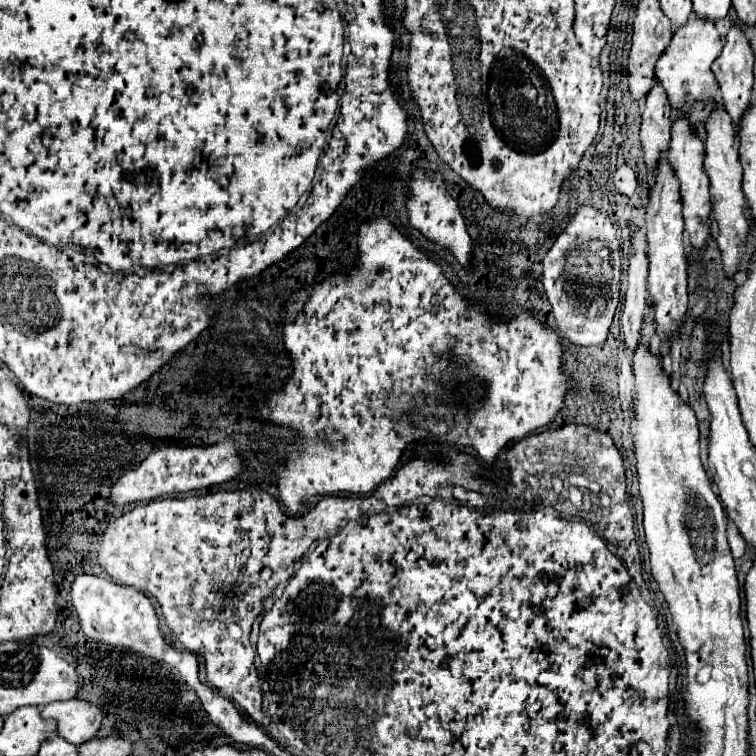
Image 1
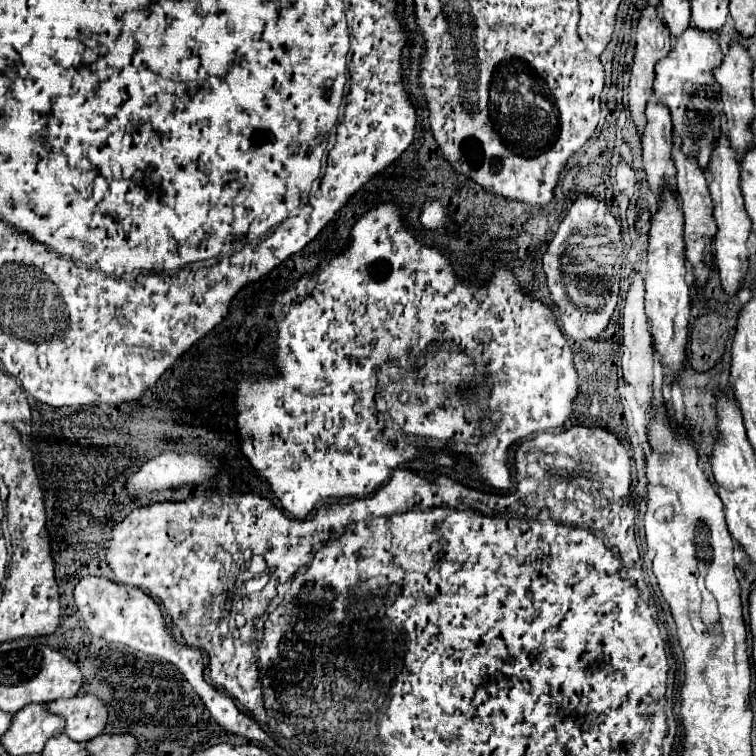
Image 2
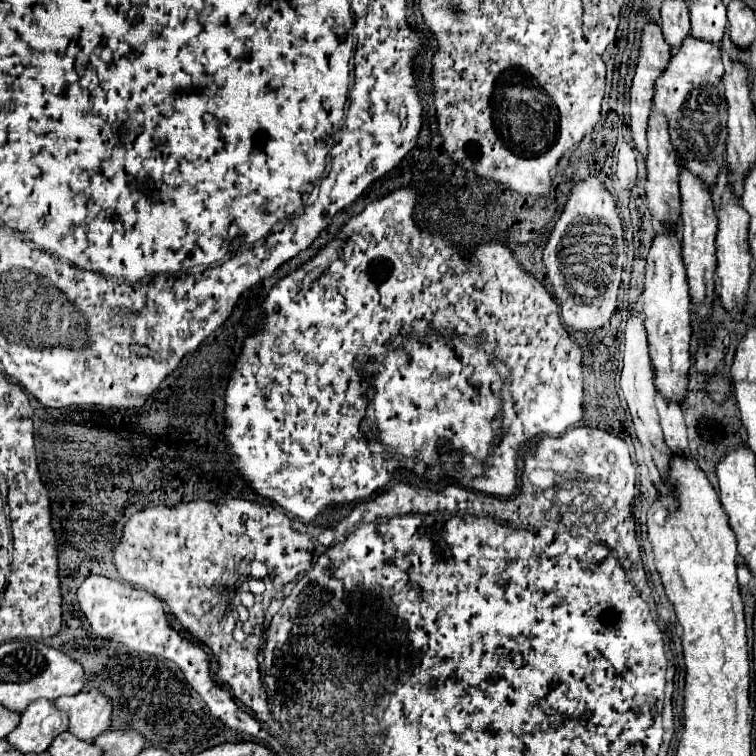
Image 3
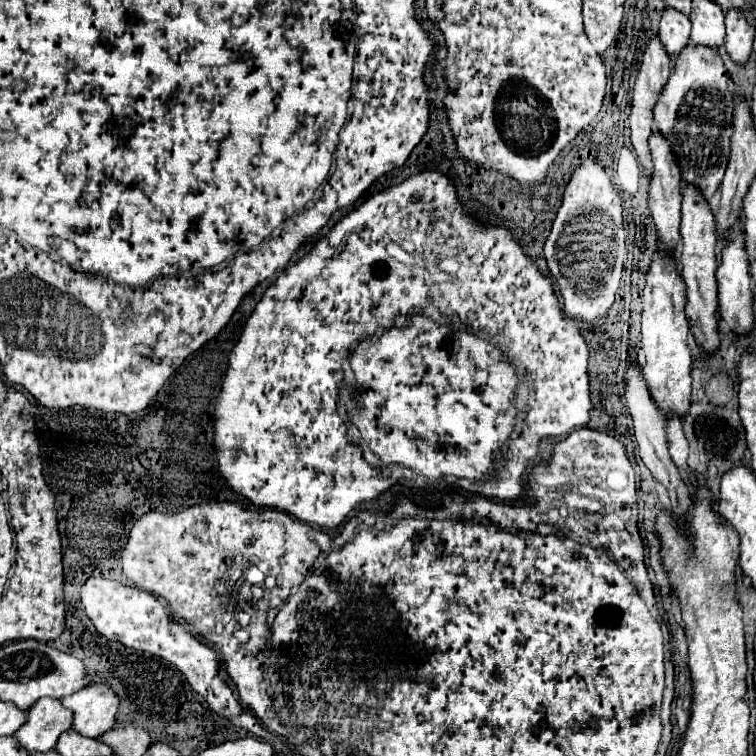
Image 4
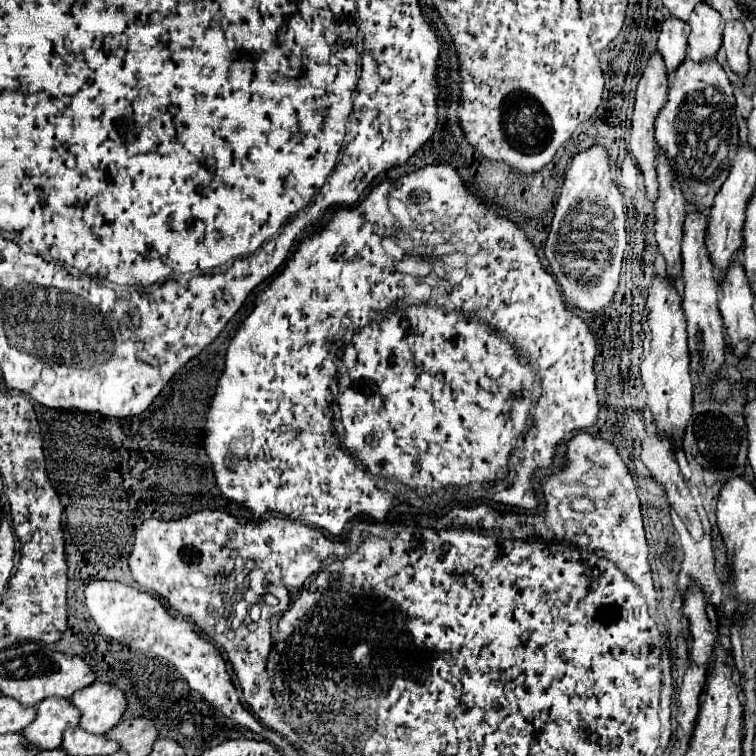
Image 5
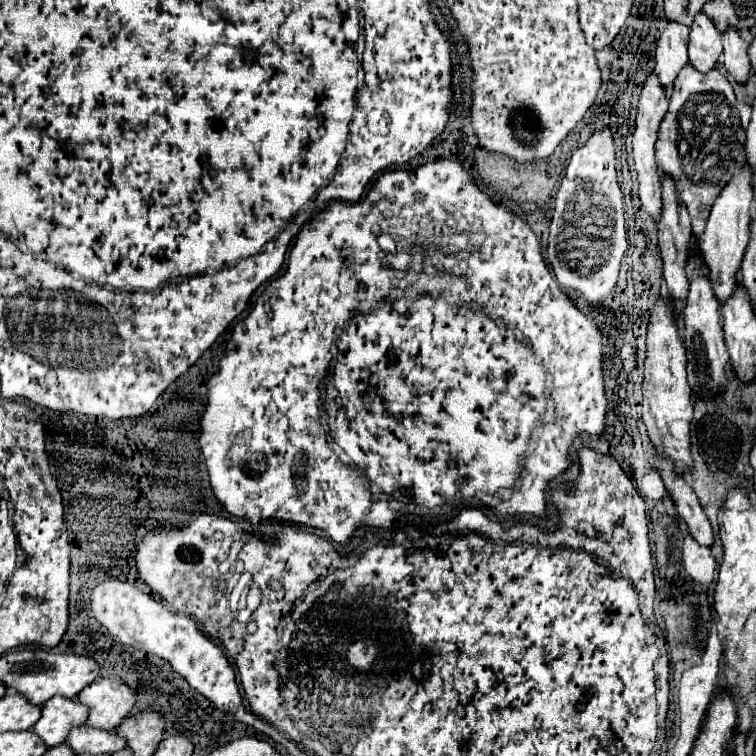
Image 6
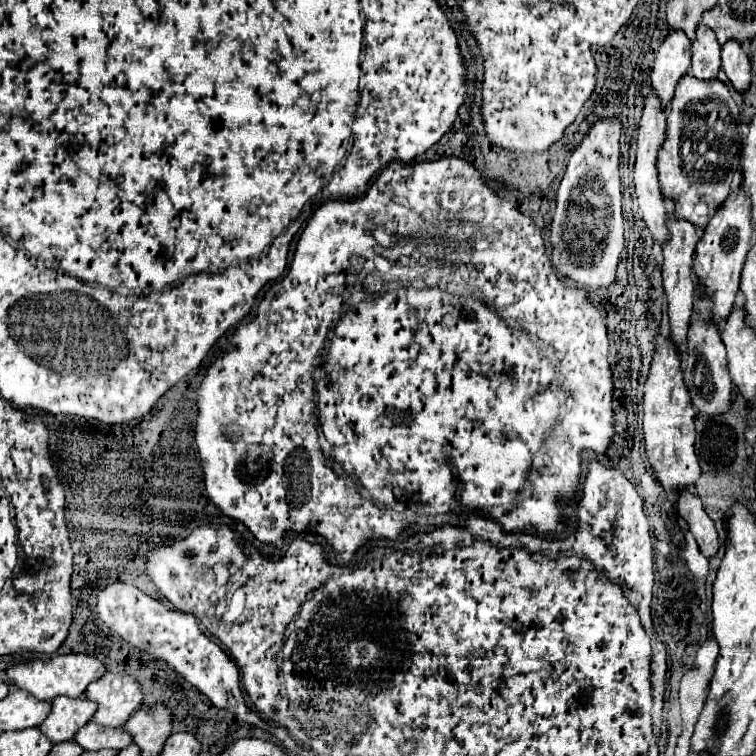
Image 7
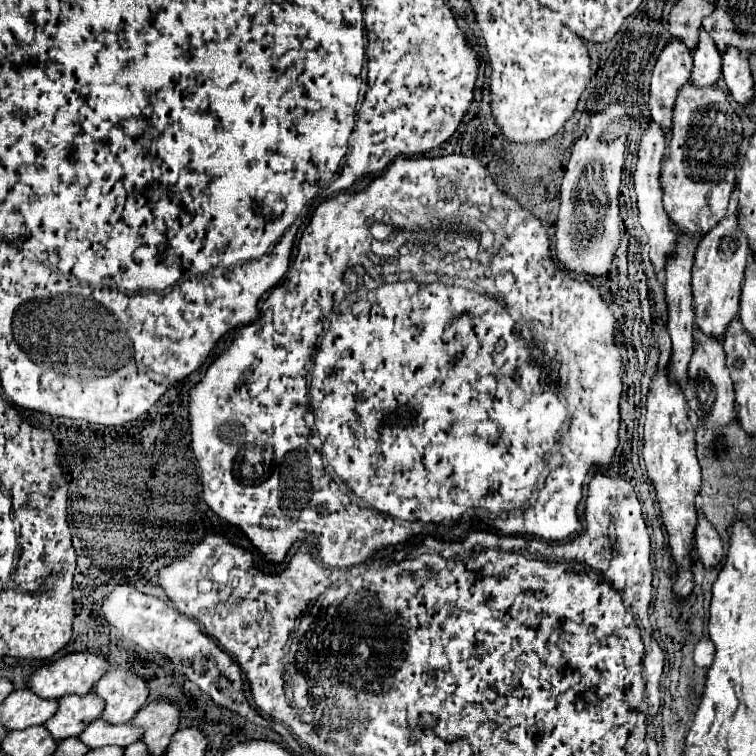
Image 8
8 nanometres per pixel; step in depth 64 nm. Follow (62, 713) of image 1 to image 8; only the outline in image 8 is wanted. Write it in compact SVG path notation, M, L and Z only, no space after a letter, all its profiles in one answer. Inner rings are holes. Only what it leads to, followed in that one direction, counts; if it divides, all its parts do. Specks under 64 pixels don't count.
M130 670L106 672L92 692L106 702L102 718L110 724L130 722L150 694L146 680Z

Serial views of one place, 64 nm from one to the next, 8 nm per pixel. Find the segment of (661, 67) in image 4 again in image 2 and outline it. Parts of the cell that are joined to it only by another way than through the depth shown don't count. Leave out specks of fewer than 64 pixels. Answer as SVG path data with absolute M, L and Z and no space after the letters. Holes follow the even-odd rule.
M648 6L642 12L642 18L638 22L638 30L636 30L636 56L634 56L634 64L632 64L632 76L630 76L630 112L632 112L632 120L636 124L638 136L642 138L644 126L646 126L646 104L652 100L652 82L654 82L654 66L668 56L668 52L672 50L672 38L668 28L664 26L664 22L658 18L658 12L654 6Z

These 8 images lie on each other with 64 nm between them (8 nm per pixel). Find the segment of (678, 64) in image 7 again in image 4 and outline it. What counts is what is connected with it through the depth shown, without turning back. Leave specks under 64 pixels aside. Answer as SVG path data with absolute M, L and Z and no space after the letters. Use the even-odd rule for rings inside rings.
M666 8L666 12L662 14L662 20L660 20L658 38L670 58L678 56L682 52L682 48L686 48L688 38L690 38L688 16L682 12L674 12L672 8Z

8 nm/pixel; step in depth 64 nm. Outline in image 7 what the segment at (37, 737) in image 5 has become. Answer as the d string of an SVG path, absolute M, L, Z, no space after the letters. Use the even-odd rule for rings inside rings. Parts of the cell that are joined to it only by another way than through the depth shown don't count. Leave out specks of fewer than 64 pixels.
M58 696L52 700L52 712L40 724L40 730L54 744L62 740L72 740L74 732L92 720L96 708L98 706L88 698Z

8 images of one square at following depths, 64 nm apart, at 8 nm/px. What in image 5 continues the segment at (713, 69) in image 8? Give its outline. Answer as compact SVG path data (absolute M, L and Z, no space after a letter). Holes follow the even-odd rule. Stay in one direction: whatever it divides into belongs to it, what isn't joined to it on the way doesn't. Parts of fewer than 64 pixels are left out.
M698 4L688 20L692 32L688 36L688 58L694 62L704 62L716 56L722 46L724 22L722 16L708 4Z

